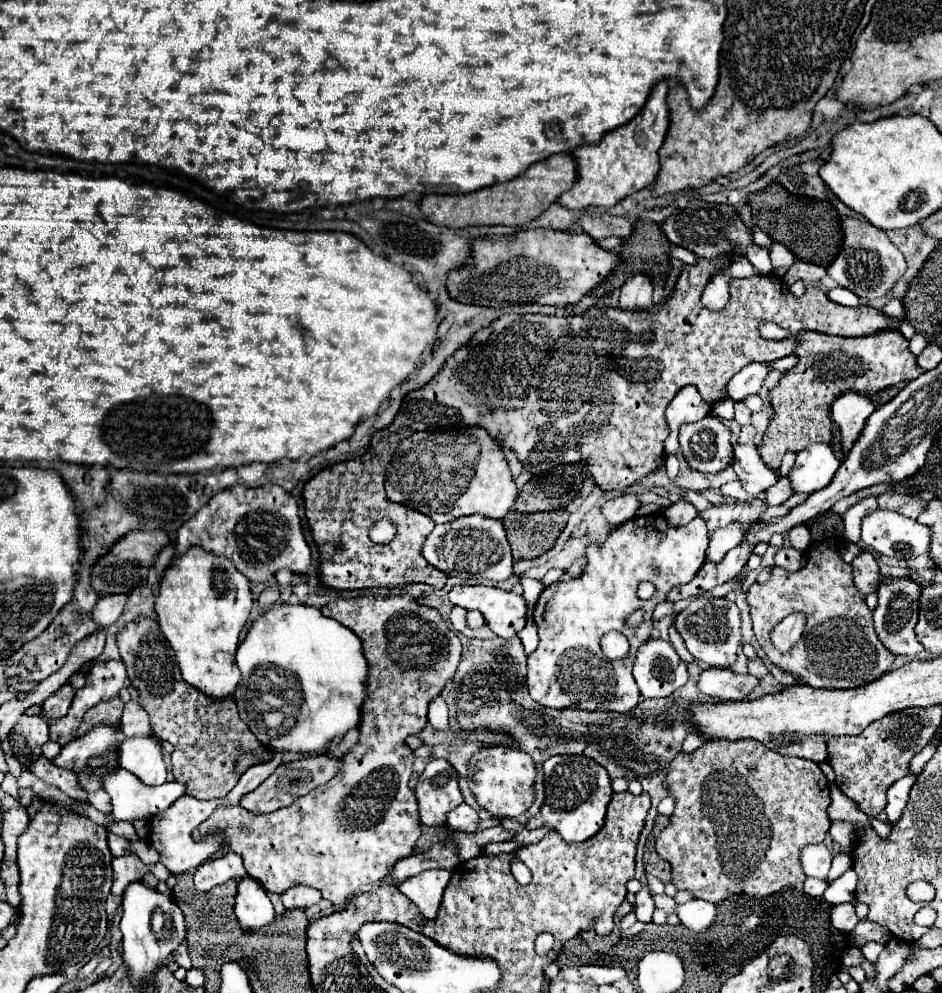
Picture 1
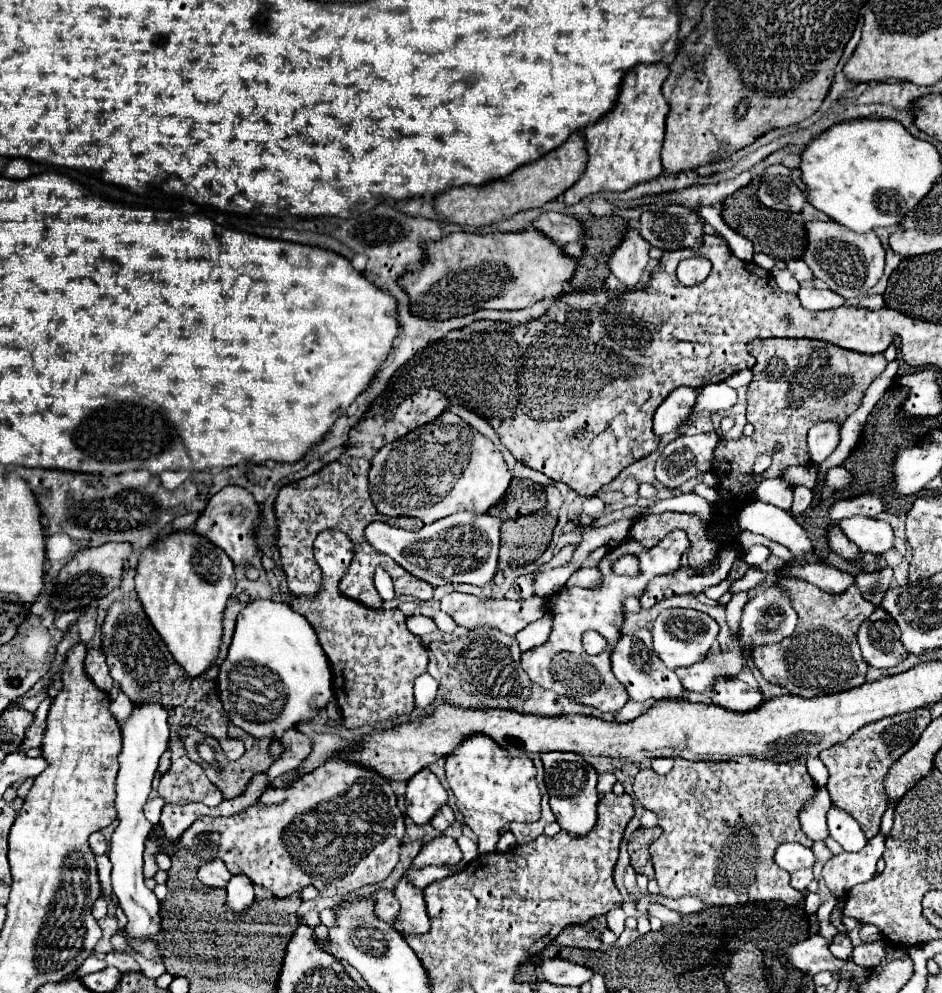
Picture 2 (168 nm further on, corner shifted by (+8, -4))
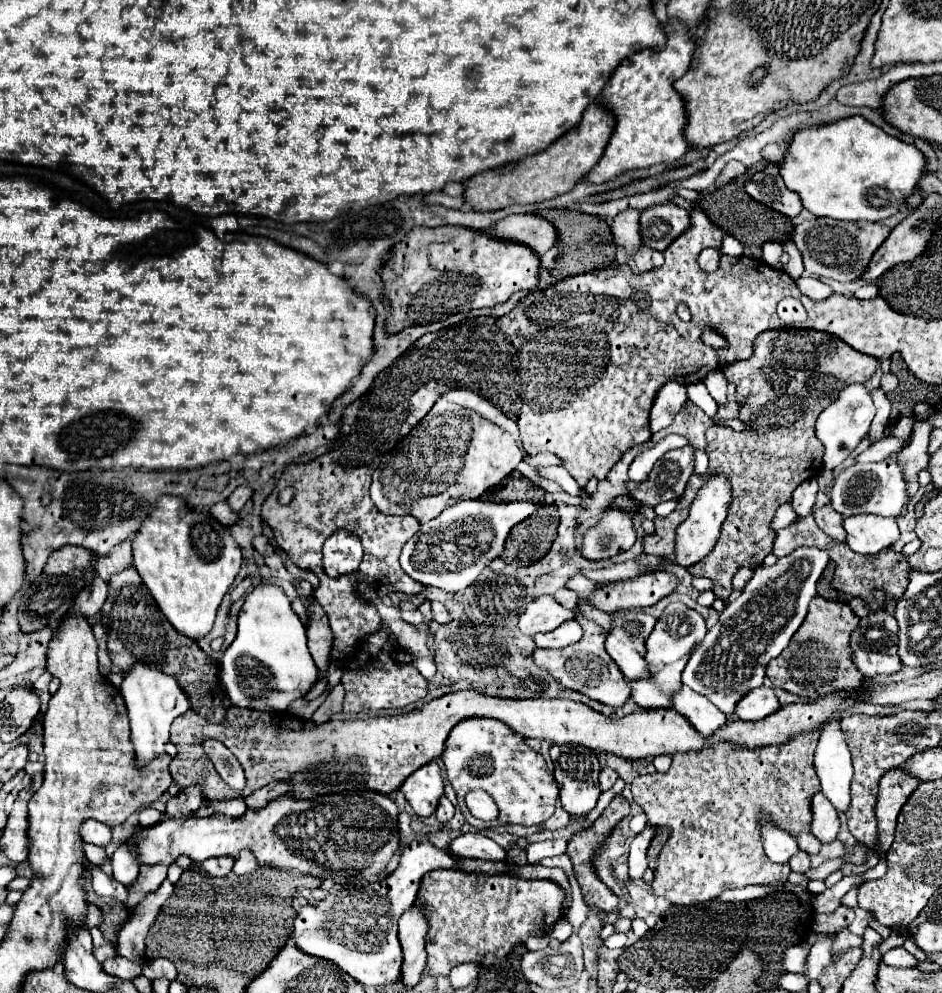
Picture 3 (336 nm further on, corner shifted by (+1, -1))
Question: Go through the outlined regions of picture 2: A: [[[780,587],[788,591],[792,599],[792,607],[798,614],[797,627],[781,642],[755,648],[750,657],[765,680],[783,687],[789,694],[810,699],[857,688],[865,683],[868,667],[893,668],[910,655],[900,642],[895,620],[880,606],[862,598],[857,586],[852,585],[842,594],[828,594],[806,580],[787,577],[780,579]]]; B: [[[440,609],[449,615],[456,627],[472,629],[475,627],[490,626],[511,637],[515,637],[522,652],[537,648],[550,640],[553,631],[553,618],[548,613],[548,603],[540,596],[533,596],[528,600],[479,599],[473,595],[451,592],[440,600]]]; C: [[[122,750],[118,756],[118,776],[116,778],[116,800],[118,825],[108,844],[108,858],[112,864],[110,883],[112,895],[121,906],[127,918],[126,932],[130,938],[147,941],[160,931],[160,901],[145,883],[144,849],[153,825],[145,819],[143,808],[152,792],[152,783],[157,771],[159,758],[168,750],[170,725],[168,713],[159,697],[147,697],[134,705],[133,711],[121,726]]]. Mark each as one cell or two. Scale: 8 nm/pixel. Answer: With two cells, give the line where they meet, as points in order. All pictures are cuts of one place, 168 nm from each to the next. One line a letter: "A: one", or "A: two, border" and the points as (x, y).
A: two, border (876, 606), (855, 630), (855, 642), (858, 645), (862, 660), (868, 666)
B: two, border (548, 613), (529, 623), (513, 636)
C: one

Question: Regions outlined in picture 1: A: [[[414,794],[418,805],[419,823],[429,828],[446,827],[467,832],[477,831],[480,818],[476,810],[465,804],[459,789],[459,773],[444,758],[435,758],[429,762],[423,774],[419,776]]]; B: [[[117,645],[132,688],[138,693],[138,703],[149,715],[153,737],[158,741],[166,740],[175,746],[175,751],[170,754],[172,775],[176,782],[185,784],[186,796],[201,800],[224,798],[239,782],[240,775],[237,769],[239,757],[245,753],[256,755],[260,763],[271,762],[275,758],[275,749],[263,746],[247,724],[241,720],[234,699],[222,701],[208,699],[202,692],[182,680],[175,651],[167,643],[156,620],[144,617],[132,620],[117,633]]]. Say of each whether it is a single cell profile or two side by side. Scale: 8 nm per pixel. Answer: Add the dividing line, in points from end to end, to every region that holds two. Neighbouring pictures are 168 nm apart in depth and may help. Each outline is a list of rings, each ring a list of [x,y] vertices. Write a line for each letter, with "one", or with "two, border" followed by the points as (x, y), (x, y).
A: two, border (463, 802), (459, 803), (446, 816), (446, 826)
B: one

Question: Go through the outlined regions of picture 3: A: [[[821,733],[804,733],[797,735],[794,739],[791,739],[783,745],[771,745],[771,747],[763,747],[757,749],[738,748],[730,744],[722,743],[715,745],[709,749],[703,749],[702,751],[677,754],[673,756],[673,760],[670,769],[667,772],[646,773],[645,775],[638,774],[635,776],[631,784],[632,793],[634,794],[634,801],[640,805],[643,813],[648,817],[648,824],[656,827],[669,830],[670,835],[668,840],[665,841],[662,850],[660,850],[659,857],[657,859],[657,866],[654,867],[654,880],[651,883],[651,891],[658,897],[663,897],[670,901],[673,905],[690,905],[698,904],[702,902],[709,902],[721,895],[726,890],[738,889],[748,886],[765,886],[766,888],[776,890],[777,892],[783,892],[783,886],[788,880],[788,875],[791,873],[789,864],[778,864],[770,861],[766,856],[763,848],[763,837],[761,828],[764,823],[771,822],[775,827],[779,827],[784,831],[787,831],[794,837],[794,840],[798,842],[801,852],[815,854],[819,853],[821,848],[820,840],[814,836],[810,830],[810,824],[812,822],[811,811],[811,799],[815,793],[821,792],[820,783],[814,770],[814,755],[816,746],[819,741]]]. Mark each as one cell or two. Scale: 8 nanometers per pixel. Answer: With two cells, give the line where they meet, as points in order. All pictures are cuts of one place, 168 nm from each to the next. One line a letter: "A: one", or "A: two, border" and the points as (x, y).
A: one

